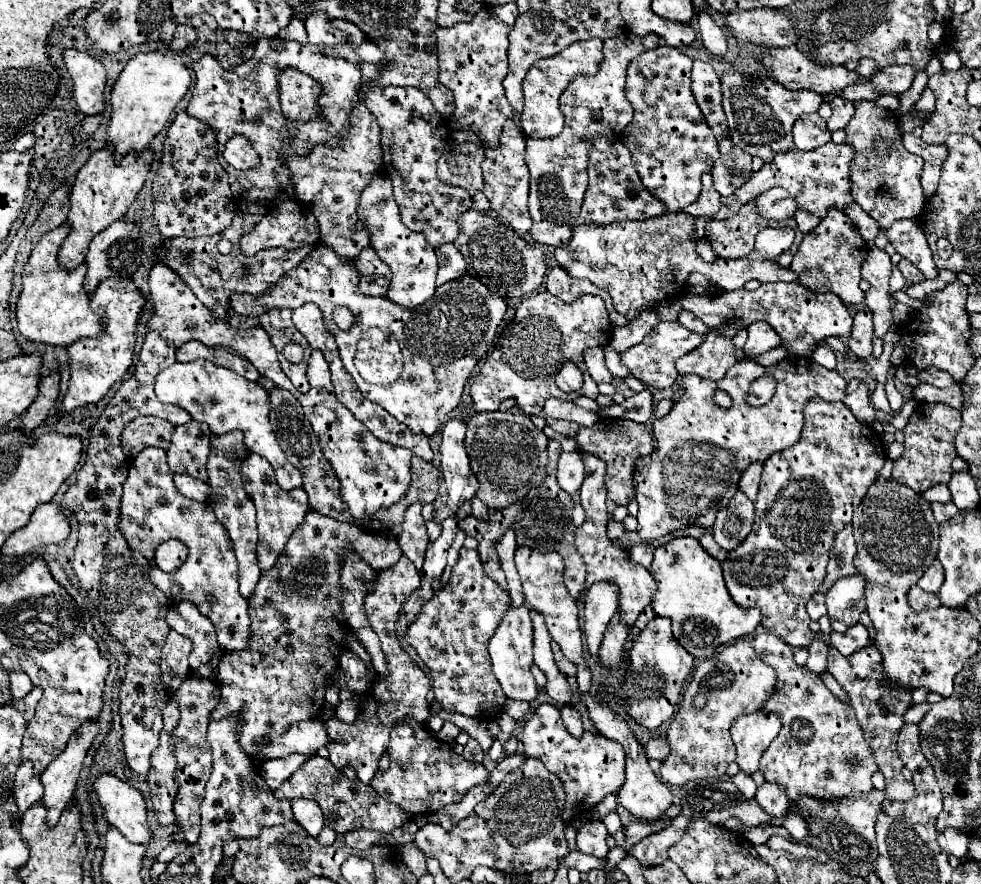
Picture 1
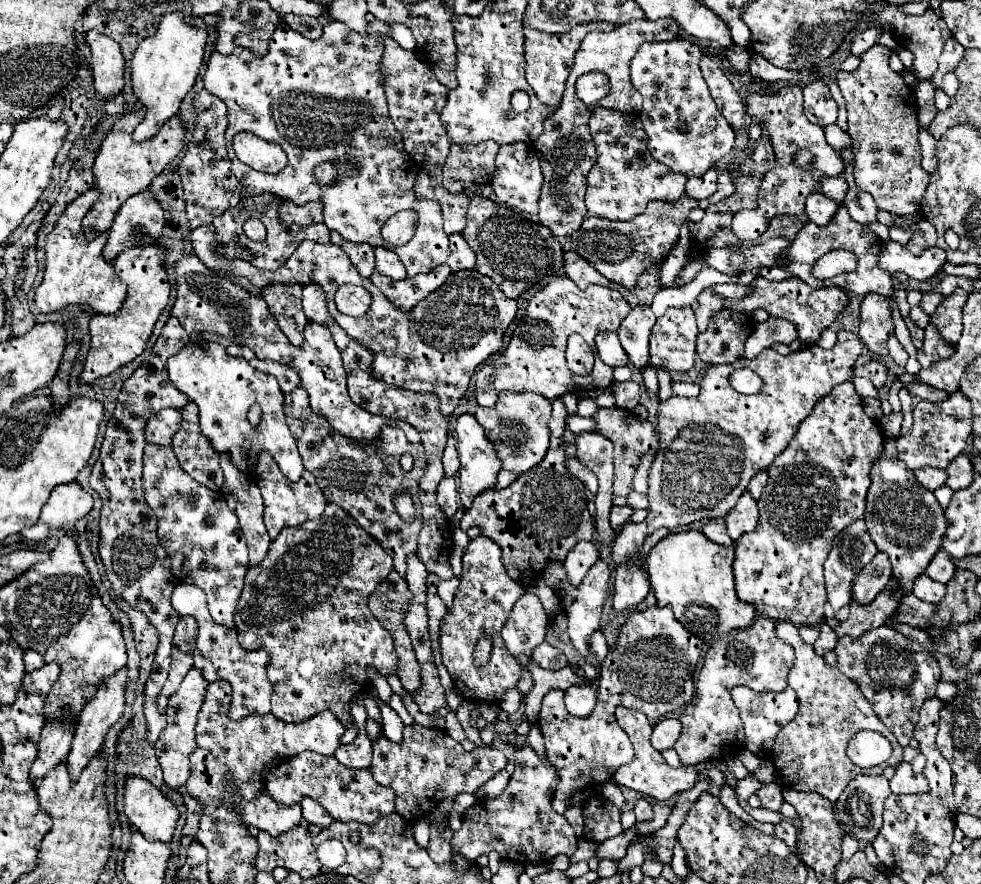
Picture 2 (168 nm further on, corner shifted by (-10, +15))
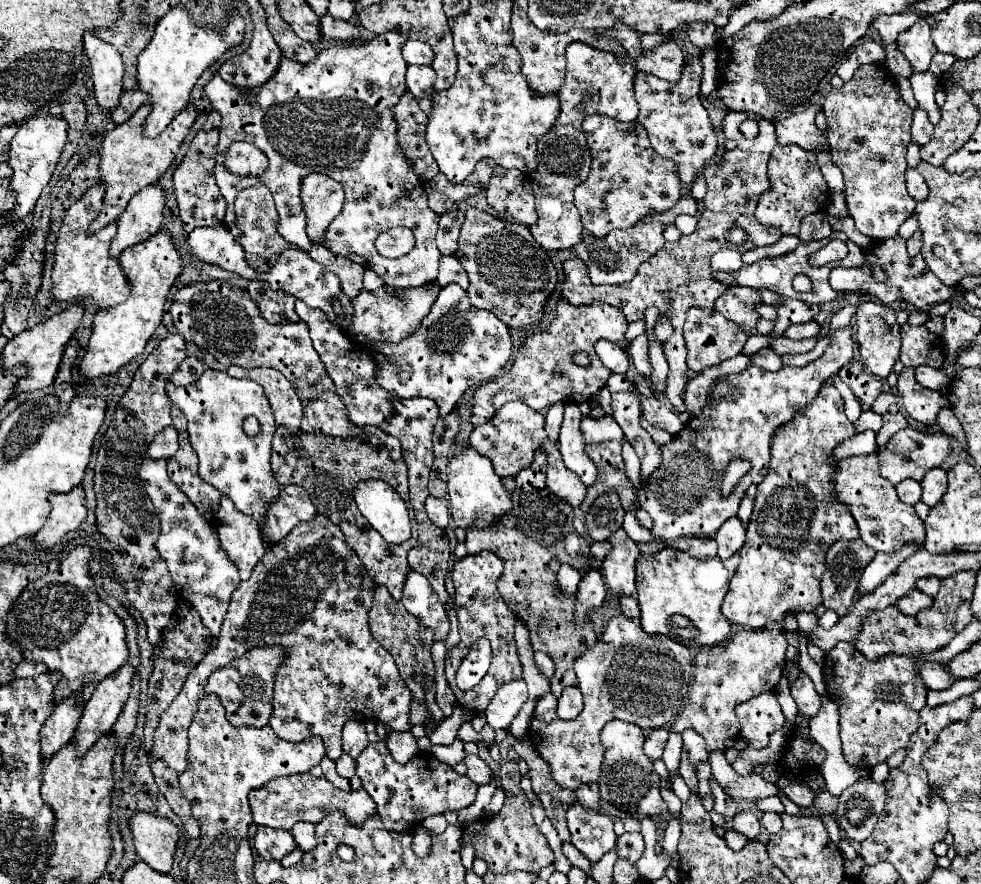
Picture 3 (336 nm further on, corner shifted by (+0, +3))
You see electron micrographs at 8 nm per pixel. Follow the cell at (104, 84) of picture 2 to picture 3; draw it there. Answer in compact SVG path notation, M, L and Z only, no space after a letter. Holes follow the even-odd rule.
M90 30L84 34L84 50L92 64L94 94L98 104L108 110L116 108L120 102L124 76L124 62L120 52Z

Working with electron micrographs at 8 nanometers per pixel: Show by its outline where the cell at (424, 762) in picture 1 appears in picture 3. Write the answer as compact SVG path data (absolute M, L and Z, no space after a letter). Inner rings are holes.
M384 742L368 744L368 748L356 760L356 774L362 780L362 788L376 804L384 826L388 830L414 830L424 818L444 814L448 810L462 810L476 800L478 786L468 778L454 772L454 768L438 762L430 754L412 758L408 764L398 764L390 756Z

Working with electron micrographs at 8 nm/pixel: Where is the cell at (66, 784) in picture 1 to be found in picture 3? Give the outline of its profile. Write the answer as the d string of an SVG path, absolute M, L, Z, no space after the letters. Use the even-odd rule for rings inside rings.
M126 660L122 668L118 668L112 676L104 678L96 690L92 692L90 700L84 706L74 744L78 754L86 754L88 748L98 740L98 736L108 734L118 720L128 696L130 696L130 682L134 676L134 666Z

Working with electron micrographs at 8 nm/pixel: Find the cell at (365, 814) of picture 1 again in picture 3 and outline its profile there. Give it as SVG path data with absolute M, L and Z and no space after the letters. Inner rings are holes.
M318 766L312 768L310 772L280 776L276 780L260 786L258 790L252 790L248 794L248 800L250 800L250 810L252 810L256 824L270 826L270 828L282 828L282 830L290 830L298 820L318 824L324 816L328 816L334 810L342 810L352 824L362 824L368 816L376 814L376 806L372 804L372 798L368 796L368 792L364 792L364 790L342 792L342 790L334 788L324 778L324 774L320 772Z

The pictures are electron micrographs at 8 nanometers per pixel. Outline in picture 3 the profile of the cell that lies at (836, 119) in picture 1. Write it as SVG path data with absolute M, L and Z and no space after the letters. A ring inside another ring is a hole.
M808 106L802 112L796 112L788 118L778 120L776 126L776 142L778 144L798 144L800 148L812 152L829 152L828 141L823 132L816 129L816 112L820 112L820 106Z

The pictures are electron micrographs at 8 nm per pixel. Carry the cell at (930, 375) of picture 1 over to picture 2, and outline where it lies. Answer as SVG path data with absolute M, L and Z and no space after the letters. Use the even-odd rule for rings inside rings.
M928 324L926 326L926 336L924 336L924 346L918 350L918 362L922 368L930 368L932 364L936 364L938 360L944 360L944 358L950 358L954 354L954 348L948 346L940 336L938 336L938 330Z

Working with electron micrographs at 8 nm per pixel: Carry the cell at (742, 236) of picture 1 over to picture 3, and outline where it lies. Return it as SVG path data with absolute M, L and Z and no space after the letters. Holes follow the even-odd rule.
M728 112L722 120L722 130L728 140L736 142L736 148L724 154L724 164L722 168L716 164L708 164L704 168L704 176L708 182L708 192L704 196L704 212L698 220L698 226L692 234L682 236L676 242L666 242L664 248L652 256L652 260L644 262L636 276L620 286L594 286L588 276L588 266L580 258L570 258L564 262L564 284L562 284L562 296L574 304L574 306L586 306L596 300L602 300L614 308L618 308L628 322L642 320L644 310L654 306L660 310L660 314L666 314L674 334L664 342L664 354L670 364L670 374L666 380L666 398L672 404L676 412L686 412L682 392L688 384L688 366L686 366L686 344L682 338L682 324L688 308L698 306L698 308L714 308L716 298L726 290L722 284L716 284L716 280L710 278L710 258L714 252L722 248L736 248L740 252L750 250L750 246L768 246L780 240L780 232L772 226L762 226L754 218L754 208L758 202L758 196L768 188L768 176L766 176L766 164L770 158L772 148L776 146L776 136L774 136L774 124L768 124L762 116L756 116L754 112ZM752 118L758 122L760 132L754 140L746 140L738 126L742 120ZM730 228L742 228L748 234L748 242L744 242L740 248L732 242L728 242L726 234Z

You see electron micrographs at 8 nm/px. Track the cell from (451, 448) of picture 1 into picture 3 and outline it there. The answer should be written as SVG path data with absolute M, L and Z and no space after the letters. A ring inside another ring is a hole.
M466 446L448 464L448 496L450 510L456 526L460 528L480 528L486 530L494 526L504 514L512 510L512 496L506 490L500 476L496 476L494 466L488 458L480 456L472 446Z

